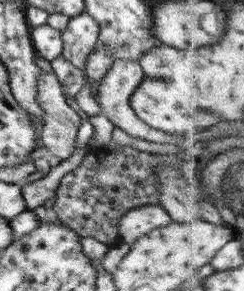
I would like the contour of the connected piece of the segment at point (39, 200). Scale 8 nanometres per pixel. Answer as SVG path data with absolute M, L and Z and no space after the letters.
M74 147L69 157L61 160L58 165L50 167L45 176L25 182L20 190L26 209L31 211L33 208L42 205L43 201L53 197L60 179L79 166L84 156L86 156L86 152L87 149Z

